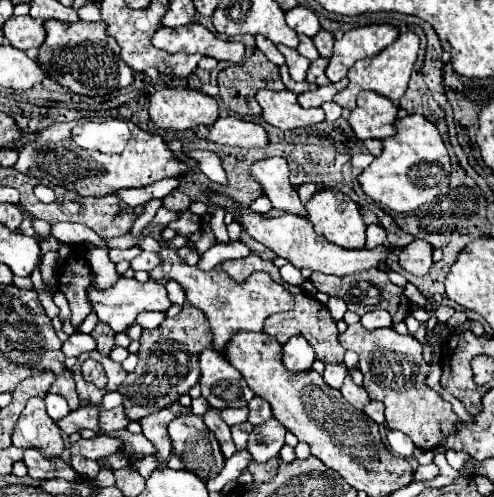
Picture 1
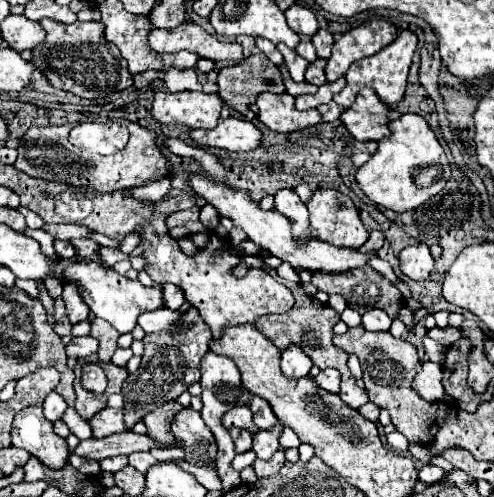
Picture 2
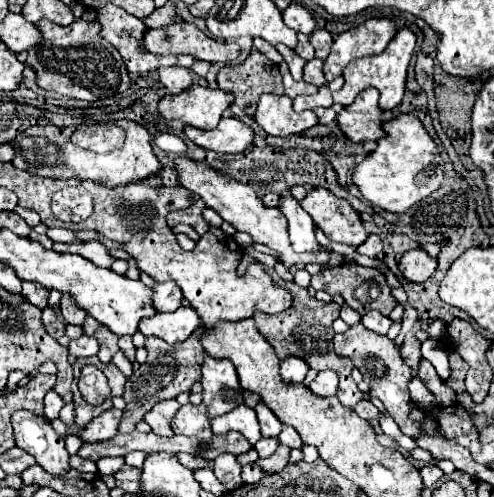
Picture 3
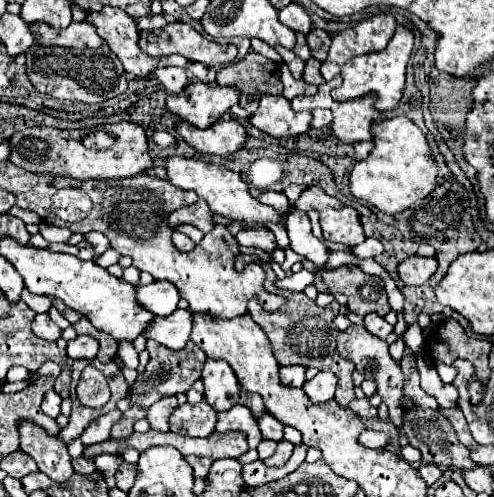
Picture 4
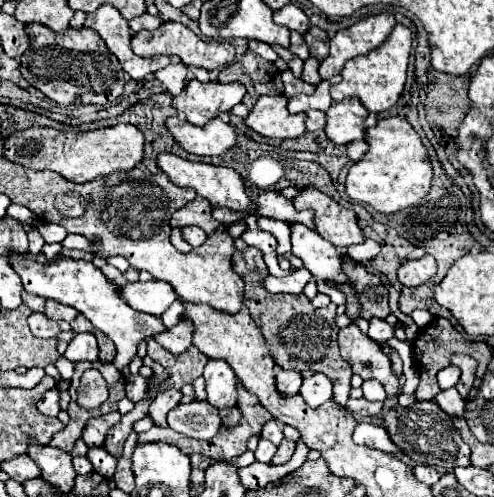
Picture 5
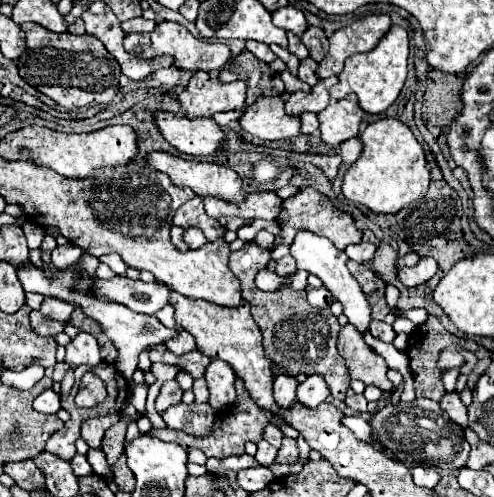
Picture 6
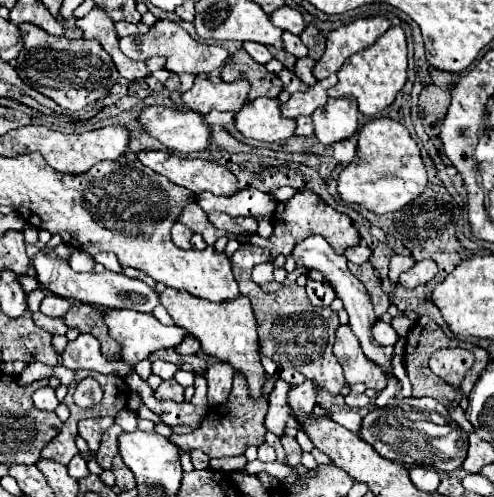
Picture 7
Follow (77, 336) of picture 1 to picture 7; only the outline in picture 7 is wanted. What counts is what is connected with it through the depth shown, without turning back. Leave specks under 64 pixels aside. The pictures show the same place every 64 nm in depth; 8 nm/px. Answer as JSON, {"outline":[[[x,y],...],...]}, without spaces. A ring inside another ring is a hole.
{"outline":[[[80,334],[76,340],[68,342],[66,350],[62,352],[64,358],[64,366],[70,370],[96,370],[102,374],[118,374],[118,376],[126,376],[128,372],[128,364],[124,362],[110,362],[104,360],[104,356],[100,354],[100,344],[94,336],[90,334]]]}

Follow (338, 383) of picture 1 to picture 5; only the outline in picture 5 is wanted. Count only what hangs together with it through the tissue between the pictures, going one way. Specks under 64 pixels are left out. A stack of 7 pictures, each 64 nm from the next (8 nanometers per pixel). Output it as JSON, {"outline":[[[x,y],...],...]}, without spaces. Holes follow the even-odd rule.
{"outline":[[[318,372],[302,382],[300,394],[310,406],[316,408],[316,406],[332,400],[332,380],[326,374]]]}

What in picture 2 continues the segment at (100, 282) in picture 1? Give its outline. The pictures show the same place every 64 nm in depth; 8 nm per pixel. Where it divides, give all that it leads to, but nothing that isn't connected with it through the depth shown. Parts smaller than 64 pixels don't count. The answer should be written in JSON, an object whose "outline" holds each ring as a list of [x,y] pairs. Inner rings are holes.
{"outline":[[[82,238],[82,240],[72,240],[72,244],[74,244],[78,256],[88,258],[88,260],[100,264],[102,268],[106,268],[104,262],[102,262],[102,258],[100,258],[100,254],[98,254],[98,250],[100,250],[100,244],[98,244],[98,242],[94,242],[94,240],[84,240],[84,238]]]}

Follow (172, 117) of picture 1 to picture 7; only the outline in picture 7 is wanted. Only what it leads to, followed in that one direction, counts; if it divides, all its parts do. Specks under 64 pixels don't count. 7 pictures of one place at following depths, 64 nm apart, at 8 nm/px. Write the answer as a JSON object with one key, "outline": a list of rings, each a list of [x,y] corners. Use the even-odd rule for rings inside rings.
{"outline":[[[194,78],[194,86],[182,94],[182,102],[188,110],[198,114],[208,114],[212,110],[218,112],[240,112],[248,98],[248,82],[222,82],[222,80],[202,80]]]}

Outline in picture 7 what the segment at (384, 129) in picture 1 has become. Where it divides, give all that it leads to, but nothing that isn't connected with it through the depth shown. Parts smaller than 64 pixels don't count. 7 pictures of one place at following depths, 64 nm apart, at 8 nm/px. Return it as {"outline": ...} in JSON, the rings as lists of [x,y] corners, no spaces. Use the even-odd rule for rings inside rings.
{"outline":[[[352,96],[330,98],[326,106],[318,108],[312,114],[316,138],[322,144],[336,144],[346,138],[352,138],[358,130],[358,104]]]}

